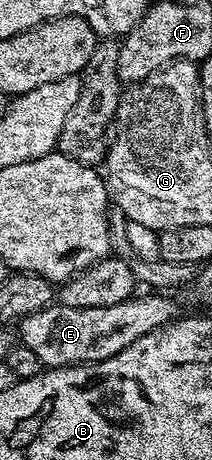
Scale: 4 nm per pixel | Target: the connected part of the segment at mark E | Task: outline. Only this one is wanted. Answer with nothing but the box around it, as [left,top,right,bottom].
[20,293,178,368]

